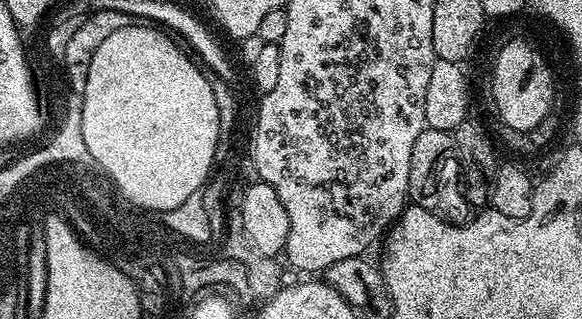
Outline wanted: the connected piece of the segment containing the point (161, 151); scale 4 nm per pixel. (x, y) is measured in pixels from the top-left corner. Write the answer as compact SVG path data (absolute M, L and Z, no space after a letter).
M134 22L123 26L123 30L115 30L115 34L110 34L89 67L89 97L85 99L87 118L85 140L89 140L89 149L93 151L93 156L97 156L97 160L101 160L101 164L105 164L105 168L109 168L109 172L113 172L116 184L121 184L122 190L129 192L132 200L141 200L141 204L153 208L169 208L169 204L177 204L177 200L185 200L185 196L189 196L189 192L197 188L201 176L205 176L209 155L217 155L213 150L213 136L217 136L217 112L213 112L213 99L218 96L218 93L209 85L210 77L196 63L193 65L189 61L190 53L181 52L180 47L182 48L182 45L160 27L150 26L145 22Z

